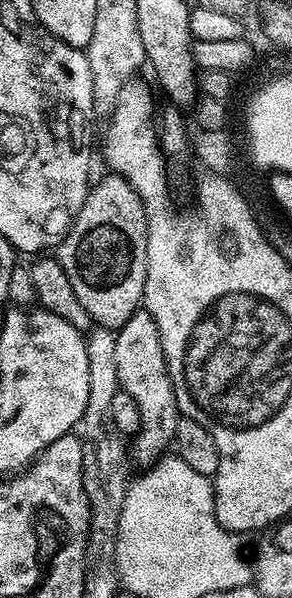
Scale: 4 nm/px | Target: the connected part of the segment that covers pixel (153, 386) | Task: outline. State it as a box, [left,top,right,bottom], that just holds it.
[115,311,180,467]

